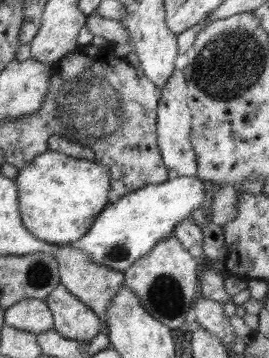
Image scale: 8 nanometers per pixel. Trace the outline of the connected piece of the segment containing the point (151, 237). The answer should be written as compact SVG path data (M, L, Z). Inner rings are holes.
M197 176L168 178L164 182L146 185L134 192L130 191L128 196L122 196L120 200L108 204L108 208L104 208L104 212L100 212L100 215L96 216L84 236L66 245L79 248L96 264L103 264L111 267L112 270L124 272L130 268L132 263L147 255L159 240L167 239L167 236L173 235L173 230L180 224L180 221L192 219L191 216L197 209L204 211L204 202L206 202L206 190L204 190L204 183Z

